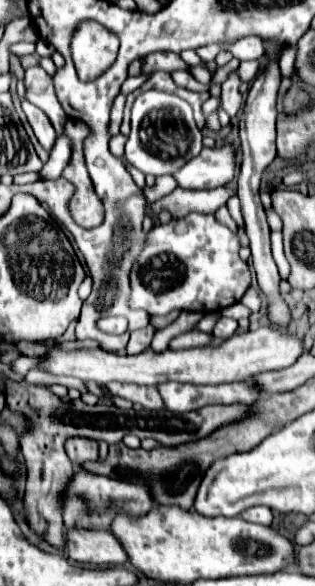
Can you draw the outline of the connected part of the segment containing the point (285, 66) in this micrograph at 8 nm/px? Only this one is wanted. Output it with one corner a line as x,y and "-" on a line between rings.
290,48
280,58
280,72
284,78
290,78
294,74
294,62
296,62
296,48

